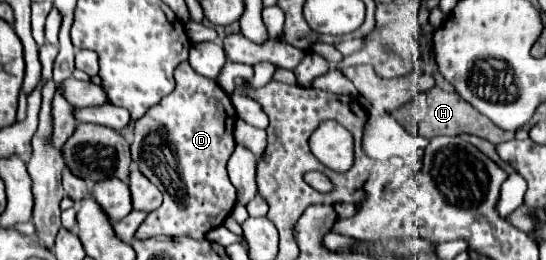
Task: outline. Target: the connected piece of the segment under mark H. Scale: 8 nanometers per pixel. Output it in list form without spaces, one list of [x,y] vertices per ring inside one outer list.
[[[434,86],[422,94],[418,94],[412,100],[412,120],[416,124],[416,130],[420,136],[424,138],[434,138],[434,136],[458,136],[458,134],[474,134],[478,138],[484,138],[492,144],[500,144],[512,138],[512,134],[506,134],[504,130],[500,130],[494,122],[490,122],[488,118],[484,118],[478,110],[474,110],[472,106],[468,106],[468,102],[464,102],[458,94],[454,92],[444,92],[442,88]]]

